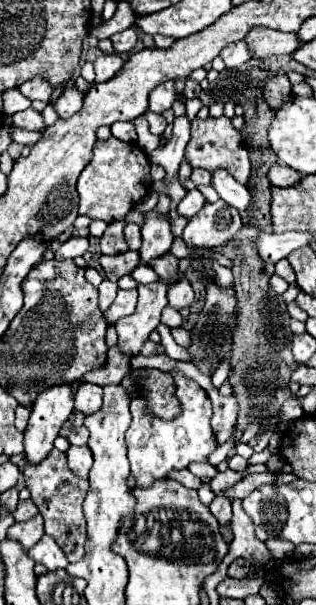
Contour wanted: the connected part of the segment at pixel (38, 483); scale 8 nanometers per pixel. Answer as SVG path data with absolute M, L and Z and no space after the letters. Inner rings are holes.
M52 449L52 453L42 461L40 465L24 465L22 471L26 479L26 489L30 491L30 499L40 509L40 515L44 519L44 531L46 535L54 537L54 541L62 547L68 561L82 561L84 559L84 543L86 543L86 525L82 515L82 501L88 491L88 481L76 477L66 461L66 453Z

